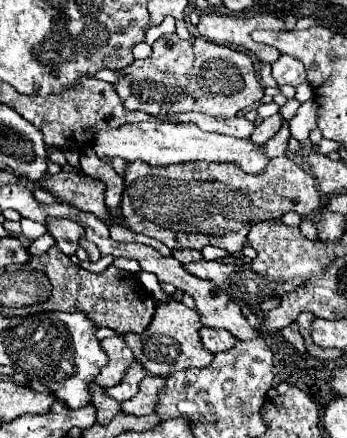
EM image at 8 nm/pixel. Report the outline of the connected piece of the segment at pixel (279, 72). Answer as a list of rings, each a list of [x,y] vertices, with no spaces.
[[[281,55],[273,63],[273,77],[275,77],[275,81],[279,85],[287,83],[287,85],[293,85],[293,87],[301,85],[307,79],[303,63],[297,61],[297,59],[293,59],[293,57],[289,57],[289,55]]]

